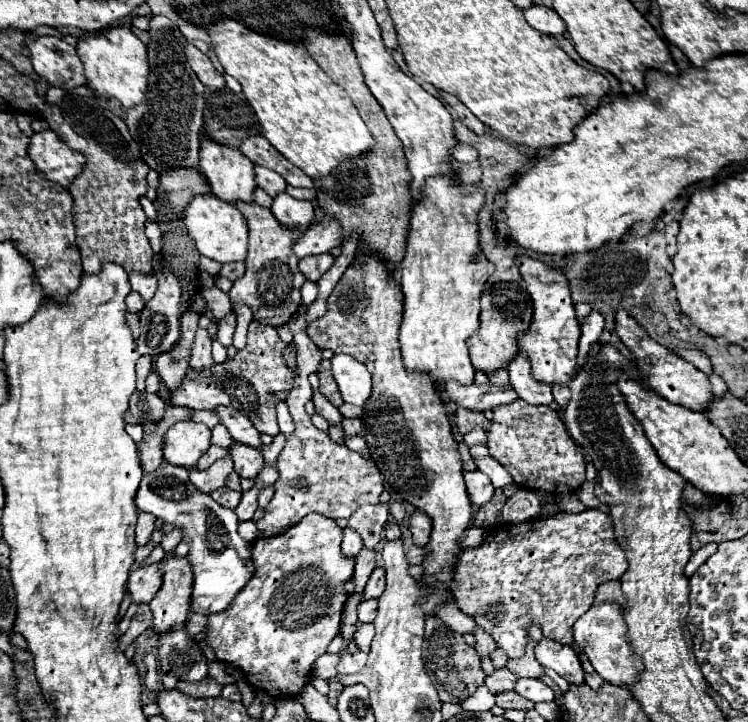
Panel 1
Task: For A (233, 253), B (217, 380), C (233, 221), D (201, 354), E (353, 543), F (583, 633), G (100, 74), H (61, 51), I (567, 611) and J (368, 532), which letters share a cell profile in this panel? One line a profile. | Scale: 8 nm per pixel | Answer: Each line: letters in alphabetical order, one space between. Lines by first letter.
A C
B
D
E
F
G
H
I
J

